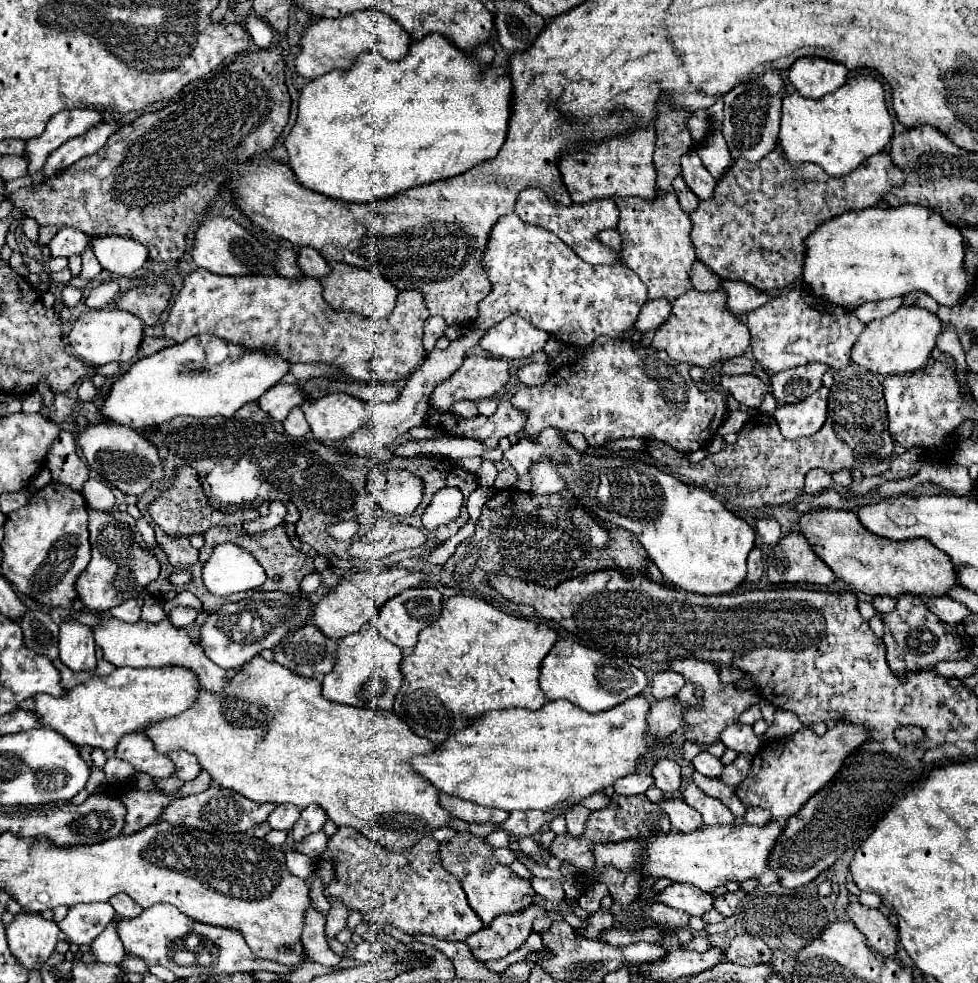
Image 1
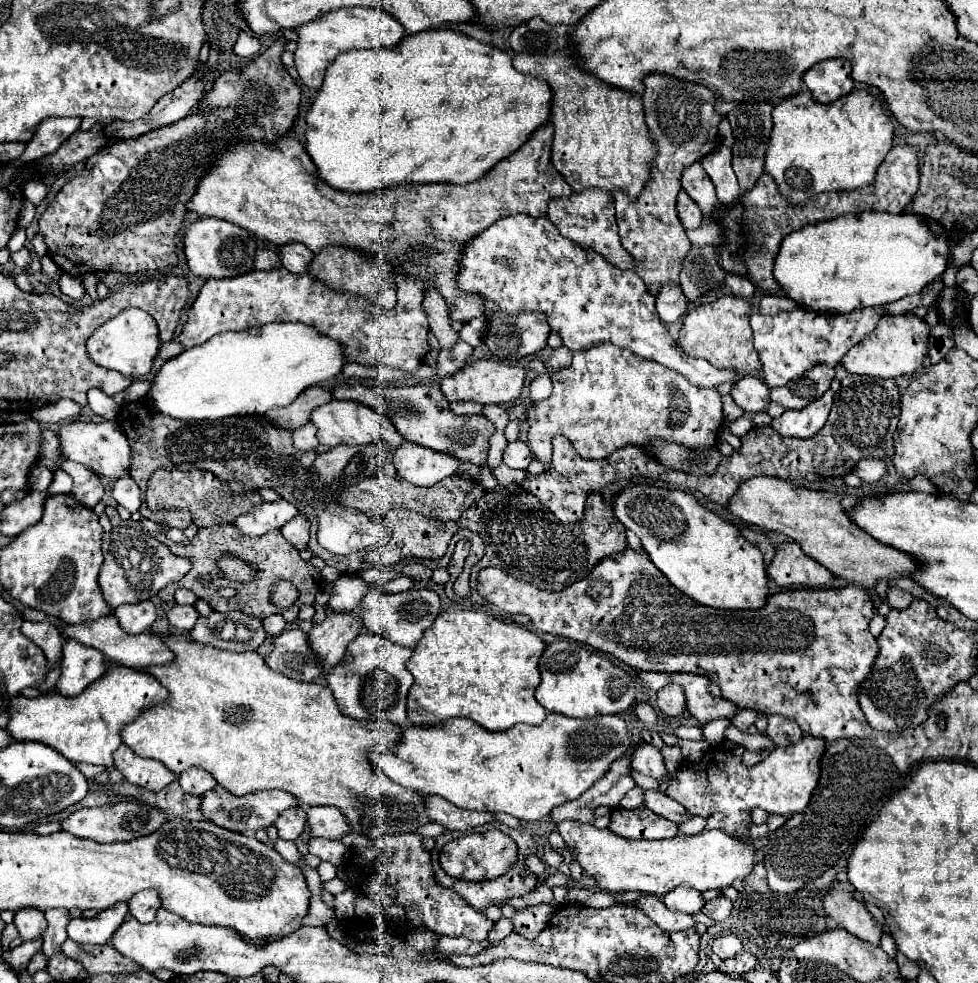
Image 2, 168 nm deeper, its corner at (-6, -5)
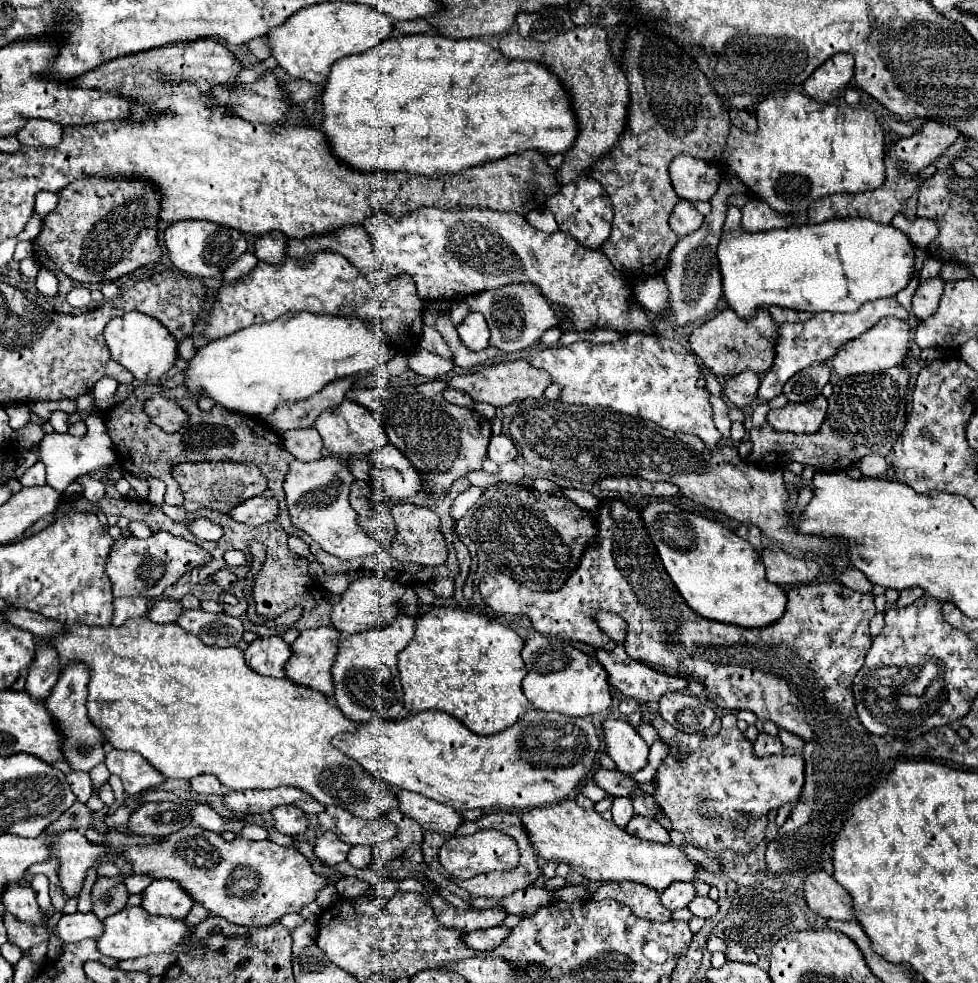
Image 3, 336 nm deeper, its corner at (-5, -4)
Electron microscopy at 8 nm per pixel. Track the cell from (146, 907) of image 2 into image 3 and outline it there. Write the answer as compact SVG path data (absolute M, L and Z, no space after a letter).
M158 879L152 881L142 891L142 909L150 915L168 915L182 919L192 907L192 899L184 893L184 889L170 881L170 879Z

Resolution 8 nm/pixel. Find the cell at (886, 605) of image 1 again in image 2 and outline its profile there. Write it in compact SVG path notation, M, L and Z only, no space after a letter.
M889 588L889 596L887 602L891 604L891 608L905 608L915 600L915 596L911 592L899 590L899 588Z

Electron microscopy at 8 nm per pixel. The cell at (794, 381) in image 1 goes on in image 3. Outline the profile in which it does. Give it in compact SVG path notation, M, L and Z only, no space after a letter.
M828 363L810 365L788 379L784 385L784 395L790 403L808 403L822 393L824 385L830 381L830 375L832 367Z

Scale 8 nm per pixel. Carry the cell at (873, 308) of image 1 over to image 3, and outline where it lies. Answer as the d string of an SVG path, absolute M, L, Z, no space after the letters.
M934 277L934 279L920 283L914 297L912 297L914 315L918 319L928 319L938 309L942 291L944 291L944 279L942 277Z

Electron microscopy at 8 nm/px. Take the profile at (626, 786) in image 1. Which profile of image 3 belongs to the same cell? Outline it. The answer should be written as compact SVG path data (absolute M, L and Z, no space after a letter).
M616 797L610 811L612 811L612 821L614 821L618 827L624 827L624 825L632 819L632 815L634 815L632 799L630 799L630 797Z

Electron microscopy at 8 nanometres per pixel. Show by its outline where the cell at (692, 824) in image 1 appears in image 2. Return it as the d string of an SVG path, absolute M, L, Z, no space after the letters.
M645 790L645 808L653 810L655 814L679 824L683 820L687 820L689 816L685 814L685 810L681 810L681 804L679 802L673 802L669 800L669 796L665 796L663 792L659 790Z

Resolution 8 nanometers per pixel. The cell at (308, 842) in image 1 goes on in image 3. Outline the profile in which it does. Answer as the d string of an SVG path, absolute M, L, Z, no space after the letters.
M326 831L324 835L320 835L314 845L314 853L326 865L338 865L338 863L346 861L346 855L350 849L352 849L352 845L340 841L332 831Z

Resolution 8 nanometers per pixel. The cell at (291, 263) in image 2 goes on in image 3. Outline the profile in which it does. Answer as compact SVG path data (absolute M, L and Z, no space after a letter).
M268 233L258 237L254 253L264 263L280 265L286 259L286 243L288 243L288 237L284 233Z

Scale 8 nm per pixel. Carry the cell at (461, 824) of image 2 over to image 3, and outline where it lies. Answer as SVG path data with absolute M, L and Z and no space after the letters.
M400 791L400 811L412 819L416 819L424 831L438 833L456 833L456 829L464 823L462 815L438 801L430 801L428 797L420 797L418 793Z

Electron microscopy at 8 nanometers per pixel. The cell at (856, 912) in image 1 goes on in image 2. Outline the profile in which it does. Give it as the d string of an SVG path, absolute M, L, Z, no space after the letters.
M835 882L823 892L825 912L853 936L879 946L881 926L863 902L855 900L855 888L849 882Z

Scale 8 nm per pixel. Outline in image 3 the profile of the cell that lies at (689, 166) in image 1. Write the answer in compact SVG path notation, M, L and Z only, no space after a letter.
M678 155L672 159L670 179L678 197L688 201L712 199L720 183L718 167L692 155Z

